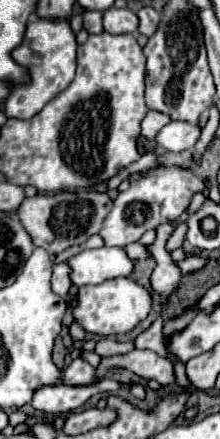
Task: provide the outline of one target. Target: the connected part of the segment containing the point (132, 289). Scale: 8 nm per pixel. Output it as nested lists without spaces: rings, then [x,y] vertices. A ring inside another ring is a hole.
[[[118,277],[104,281],[100,285],[86,285],[78,289],[78,305],[72,309],[74,319],[84,327],[84,331],[96,335],[118,335],[132,331],[142,323],[152,311],[152,295],[146,287],[136,283],[134,277]]]

